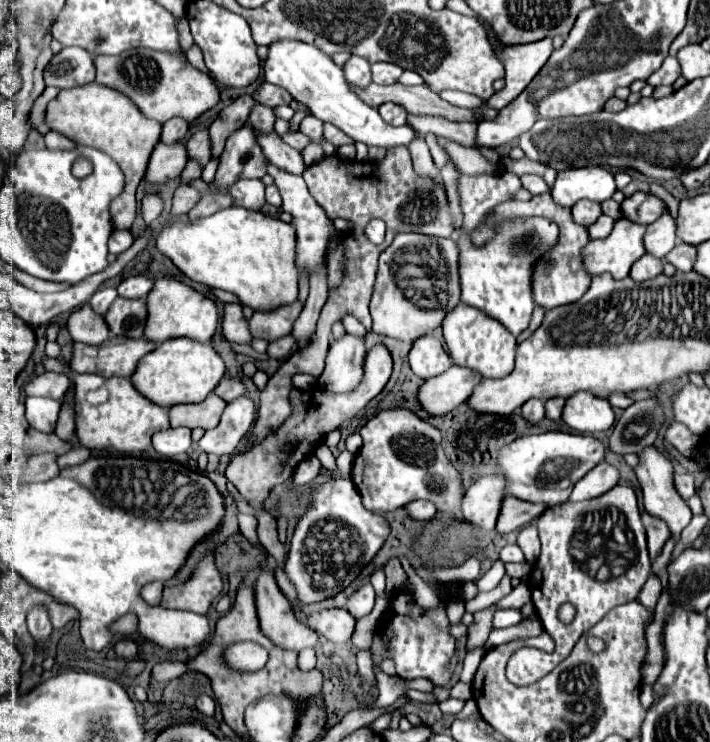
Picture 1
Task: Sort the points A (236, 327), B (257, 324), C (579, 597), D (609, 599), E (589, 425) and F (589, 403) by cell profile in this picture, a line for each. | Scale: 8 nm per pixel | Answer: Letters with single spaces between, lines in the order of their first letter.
A
B
C D
E F

